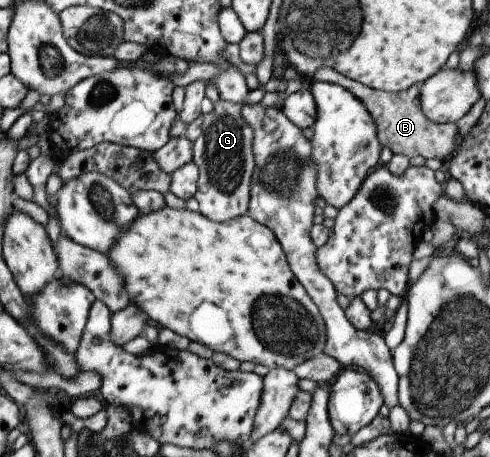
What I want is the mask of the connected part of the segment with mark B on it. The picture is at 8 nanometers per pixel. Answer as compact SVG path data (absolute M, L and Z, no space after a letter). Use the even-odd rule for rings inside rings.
M324 67L314 71L312 81L339 84L354 95L369 112L376 127L376 136L382 147L388 147L393 154L403 154L408 158L421 156L446 161L457 149L458 131L455 124L440 124L427 119L420 108L420 85L415 84L396 92L384 92L365 87L362 83L350 80L334 69Z

